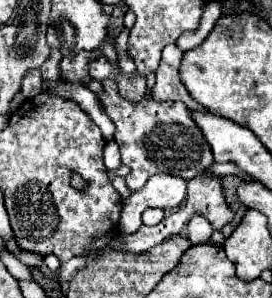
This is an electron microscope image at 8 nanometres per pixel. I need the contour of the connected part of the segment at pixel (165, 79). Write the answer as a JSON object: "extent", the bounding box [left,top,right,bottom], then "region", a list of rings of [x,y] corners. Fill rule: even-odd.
{"extent":[150,43,204,111],"region":[[[170,43],[162,51],[162,61],[156,71],[156,85],[152,87],[150,95],[154,101],[184,101],[190,111],[204,111],[204,107],[192,99],[180,79],[182,55],[184,51],[176,43]]]}

